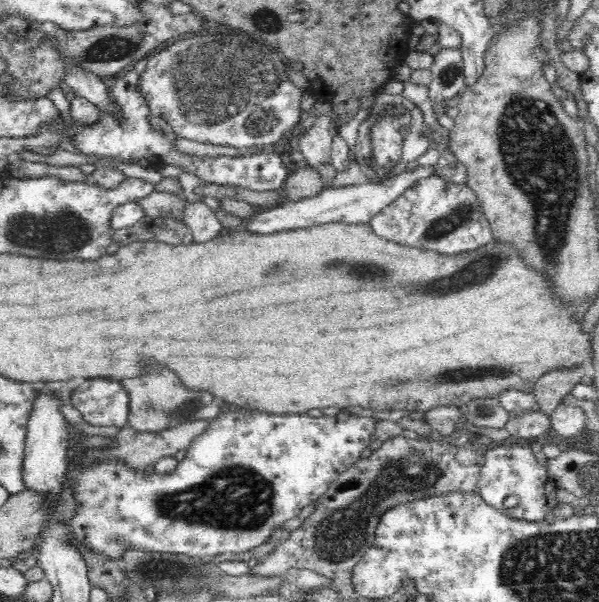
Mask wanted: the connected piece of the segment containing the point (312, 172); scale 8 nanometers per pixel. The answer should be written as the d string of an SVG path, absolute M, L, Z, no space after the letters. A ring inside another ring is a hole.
M304 164L286 178L285 186L280 193L283 201L298 201L318 195L324 188L318 169Z

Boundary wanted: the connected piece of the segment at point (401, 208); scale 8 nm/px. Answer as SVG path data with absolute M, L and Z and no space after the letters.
M436 174L420 180L394 203L378 212L369 226L385 240L402 246L434 250L439 254L462 254L493 241L493 230L478 194L466 183L450 182Z

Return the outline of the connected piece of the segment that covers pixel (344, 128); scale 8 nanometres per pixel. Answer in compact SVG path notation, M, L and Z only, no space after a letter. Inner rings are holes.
M380 86L374 96L371 109L357 111L352 120L339 126L339 133L353 150L353 157L341 171L337 171L332 180L333 188L365 184L374 175L391 178L434 145L434 133L424 122L424 114L414 101L411 102L402 93L390 95L385 92L384 86Z

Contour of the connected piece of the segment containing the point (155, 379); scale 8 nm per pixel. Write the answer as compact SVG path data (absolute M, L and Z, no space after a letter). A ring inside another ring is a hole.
M150 368L146 376L140 378L126 378L120 382L129 394L128 416L129 426L138 432L162 432L176 428L186 422L214 420L222 411L219 402L214 402L212 396L204 394L201 390L188 390L184 388L170 370L162 370L162 374L156 374L156 370Z

